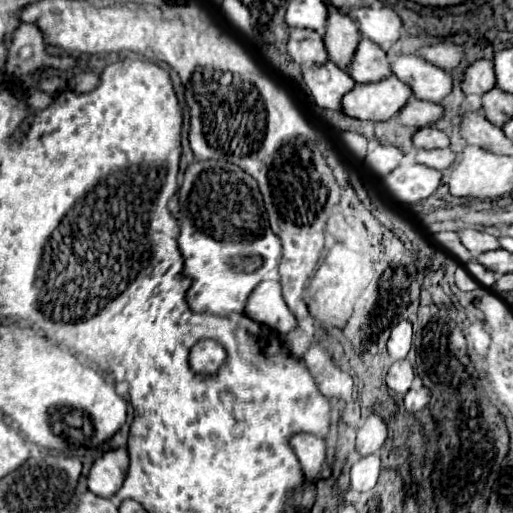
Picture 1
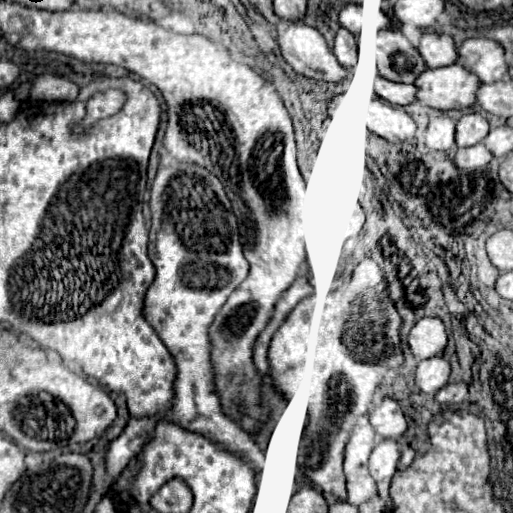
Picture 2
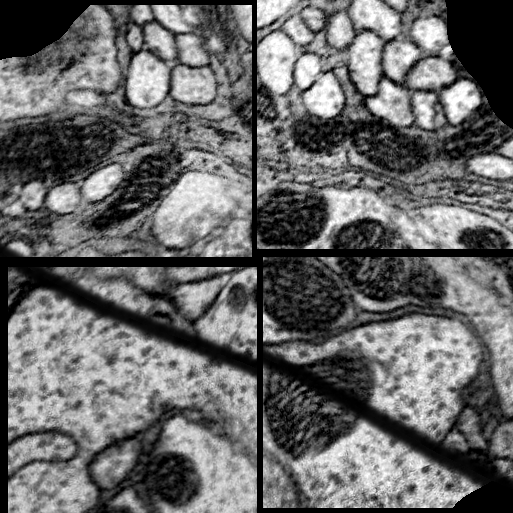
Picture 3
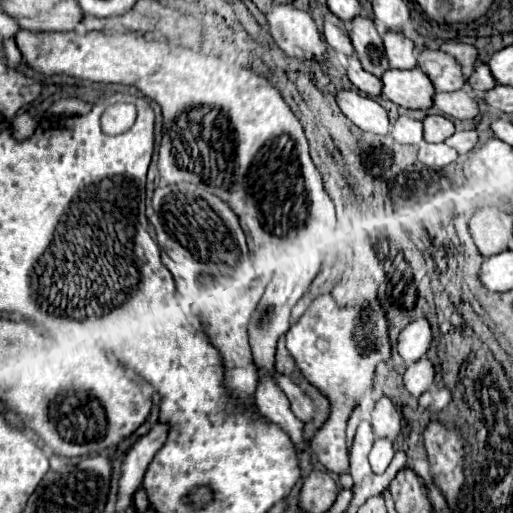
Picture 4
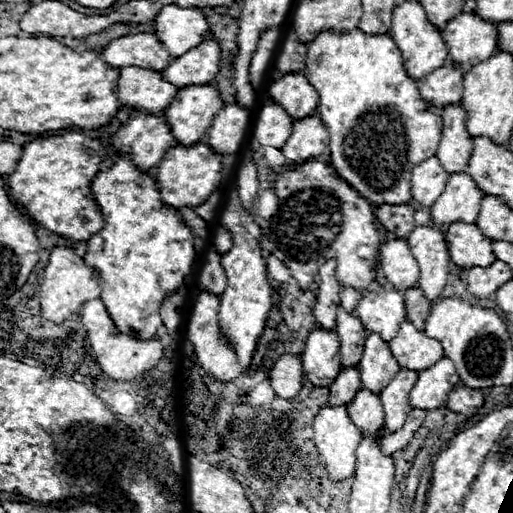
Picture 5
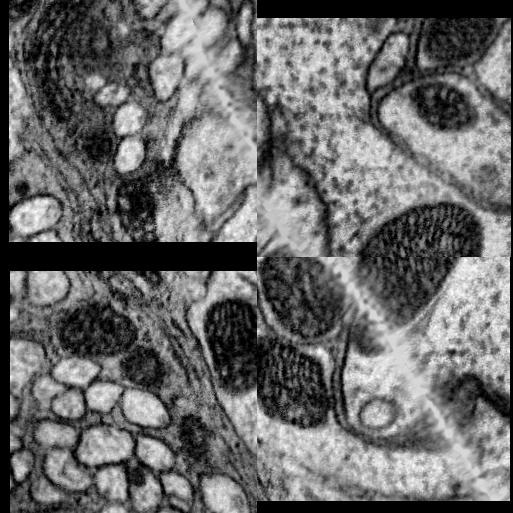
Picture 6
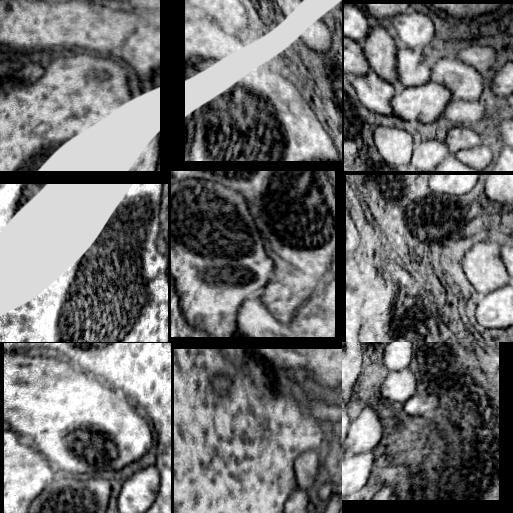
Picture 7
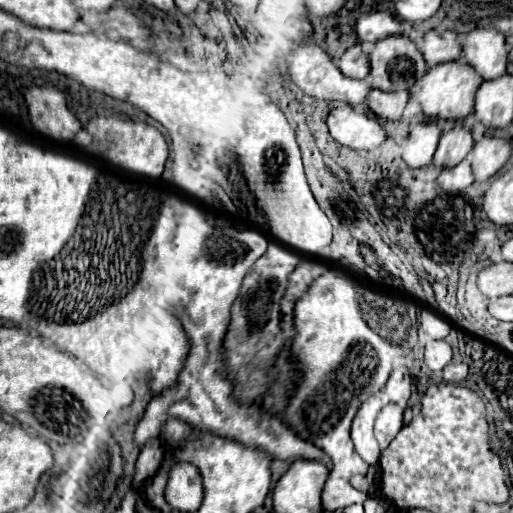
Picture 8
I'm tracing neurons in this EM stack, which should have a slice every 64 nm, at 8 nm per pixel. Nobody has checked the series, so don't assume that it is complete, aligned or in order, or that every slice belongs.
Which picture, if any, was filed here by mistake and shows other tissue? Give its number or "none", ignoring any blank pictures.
5

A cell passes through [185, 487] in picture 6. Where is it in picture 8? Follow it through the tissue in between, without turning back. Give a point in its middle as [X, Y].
[355, 64]

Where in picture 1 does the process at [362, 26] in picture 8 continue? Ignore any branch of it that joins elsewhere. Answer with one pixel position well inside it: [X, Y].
[306, 10]

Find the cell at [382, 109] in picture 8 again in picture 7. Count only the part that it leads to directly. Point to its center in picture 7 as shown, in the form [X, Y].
[374, 94]

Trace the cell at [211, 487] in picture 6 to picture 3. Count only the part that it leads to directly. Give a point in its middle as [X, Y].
[493, 165]

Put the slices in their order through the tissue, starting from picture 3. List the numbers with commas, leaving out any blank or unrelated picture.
3, 1, 7, 6, 4, 2, 8

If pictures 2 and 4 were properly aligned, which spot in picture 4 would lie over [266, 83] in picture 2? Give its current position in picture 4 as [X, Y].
[267, 79]

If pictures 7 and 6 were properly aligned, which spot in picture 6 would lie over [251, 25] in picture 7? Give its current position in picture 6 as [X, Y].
[266, 463]

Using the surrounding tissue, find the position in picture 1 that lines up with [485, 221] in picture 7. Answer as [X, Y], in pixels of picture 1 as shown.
[451, 216]

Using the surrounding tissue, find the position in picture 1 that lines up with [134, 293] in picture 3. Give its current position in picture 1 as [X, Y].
[301, 363]

